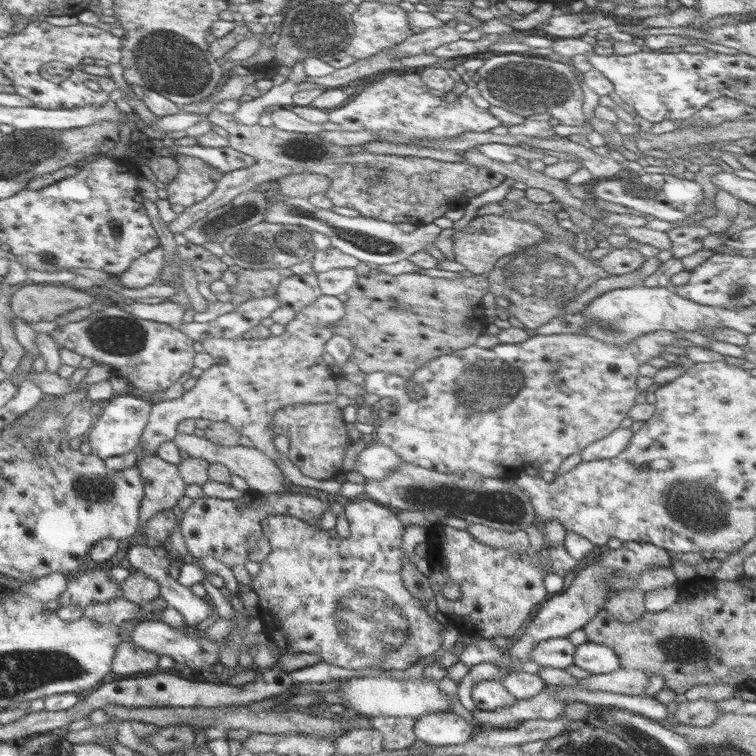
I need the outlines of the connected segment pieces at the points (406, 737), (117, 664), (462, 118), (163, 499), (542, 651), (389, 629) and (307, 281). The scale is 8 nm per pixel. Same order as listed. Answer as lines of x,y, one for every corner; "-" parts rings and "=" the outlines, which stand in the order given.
377,716
369,717
371,728
381,735
381,750
401,750
415,740
415,718
=
128,641
118,645
114,653
110,672
118,676
129,676
143,672
155,671
158,656
133,647
=
385,74
383,80
373,82
367,86
353,104
345,104
343,108
329,109
328,122
337,124
341,131
353,132
357,130
371,130
378,134
379,141
391,142
392,144
403,144
404,146
418,146
412,141
421,139
453,139
463,132
487,132
501,123
484,107
478,107
471,100
443,100
441,97
431,95
426,84
417,74
=
156,454
139,457
135,465
143,480
143,498
139,507
141,528
149,516
175,506
184,495
186,484
178,474
177,465
161,460
=
551,638
538,642
529,652
529,659
539,667
564,670
573,665
575,646
567,638
=
343,501
343,513
349,526
349,536
345,539
329,537
326,531
317,526
287,515
267,516
259,522
261,537
269,543
269,552
259,563
257,575
242,578
249,584
251,592
257,595
258,616
263,632
265,614
275,626
277,610
275,632
287,646
273,646
271,652
267,645
253,646
248,651
253,659
253,668
259,671
272,669
282,655
307,653
317,654
320,662
338,668
373,668
392,672
405,670
439,650
444,626
429,618
423,604
411,597
401,582
401,536
405,526
399,522
395,512
374,501
=
316,273
301,276
291,275
279,282
276,298
281,306
287,306
297,312
311,305
321,295

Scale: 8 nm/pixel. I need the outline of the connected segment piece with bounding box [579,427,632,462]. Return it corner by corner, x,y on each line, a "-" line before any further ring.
617,427
608,436
605,436
605,438
601,438
581,450
579,453
580,460
587,462
613,458
629,445
631,436
632,432
629,427

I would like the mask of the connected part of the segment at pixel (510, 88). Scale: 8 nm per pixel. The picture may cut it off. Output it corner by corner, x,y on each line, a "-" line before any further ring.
508,53
491,56
484,62
476,72
481,78
477,88
481,98
485,98
491,106
499,106
523,118
547,114
565,126
579,127
585,122
582,90
565,61
551,62
546,57

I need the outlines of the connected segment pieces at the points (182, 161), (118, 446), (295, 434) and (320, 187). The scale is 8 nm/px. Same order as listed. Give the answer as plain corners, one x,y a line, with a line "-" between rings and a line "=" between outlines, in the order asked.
181,154
174,156
173,160
177,163
177,175
166,184
166,200
188,208
208,197
214,190
212,167
197,158
=
117,395
108,399
102,404
102,409
95,417
89,432
87,443
90,452
97,455
100,459
121,456
133,450
137,450
137,443
140,441
144,426
148,421
148,414
154,403
139,399
130,395
=
334,402
312,405
297,403
281,407
271,415
271,426
273,438
282,435
288,439
289,449
286,456
303,476
315,480
329,480
345,472
341,461
343,452
351,441
345,429
341,409
=
314,173
289,174
275,181
281,196
308,199
316,193
325,193
330,181
322,175

